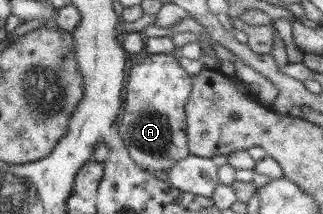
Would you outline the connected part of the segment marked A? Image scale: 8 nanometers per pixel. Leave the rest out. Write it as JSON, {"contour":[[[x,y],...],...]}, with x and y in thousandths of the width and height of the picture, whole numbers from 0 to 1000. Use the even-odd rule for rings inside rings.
{"contour":[[[455,252],[430,304],[402,304],[393,327],[387,383],[399,397],[387,397],[387,463],[378,463],[381,537],[362,556],[372,645],[430,790],[517,799],[585,724],[570,495],[594,416],[591,355],[517,252]]]}

